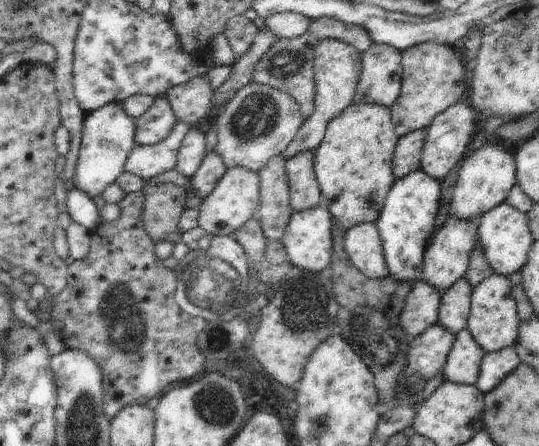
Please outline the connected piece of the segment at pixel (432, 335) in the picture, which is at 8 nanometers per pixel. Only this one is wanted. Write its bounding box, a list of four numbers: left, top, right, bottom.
[395,323,456,407]

